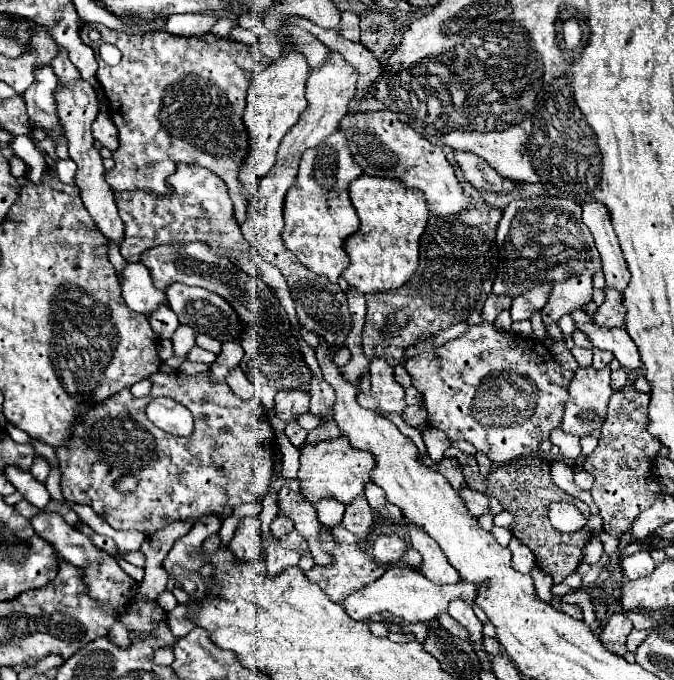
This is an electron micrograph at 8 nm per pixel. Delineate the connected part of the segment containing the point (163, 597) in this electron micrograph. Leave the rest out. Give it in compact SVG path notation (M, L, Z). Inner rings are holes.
M167 589L159 595L157 602L167 613L172 611L178 605L173 593Z

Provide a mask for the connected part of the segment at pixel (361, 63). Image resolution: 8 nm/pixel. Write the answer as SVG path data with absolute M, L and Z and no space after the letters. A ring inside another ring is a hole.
M293 17L291 21L297 27L305 27L307 31L311 31L323 45L327 45L331 51L341 53L345 57L345 61L349 61L357 71L359 71L359 79L357 79L357 97L361 99L363 93L373 85L373 81L377 79L377 75L381 73L381 63L379 59L375 59L375 55L365 49L363 43L355 43L349 41L345 37L341 37L339 33L333 33L333 29L321 29L319 25L313 25L311 21L301 21L299 17Z

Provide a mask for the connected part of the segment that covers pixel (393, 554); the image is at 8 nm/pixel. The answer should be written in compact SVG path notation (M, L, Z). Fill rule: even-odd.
M379 533L377 539L373 541L373 555L375 555L375 559L381 561L381 563L399 561L405 549L407 549L407 543L405 543L403 539L399 539L397 535Z

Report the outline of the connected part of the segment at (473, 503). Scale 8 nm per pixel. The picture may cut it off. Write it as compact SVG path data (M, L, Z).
M461 491L461 499L465 501L465 507L475 517L481 517L481 515L489 513L489 499L479 491Z

